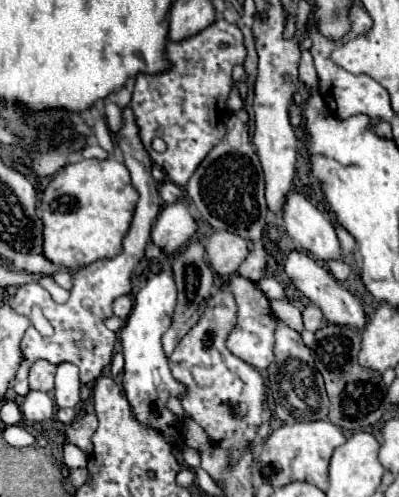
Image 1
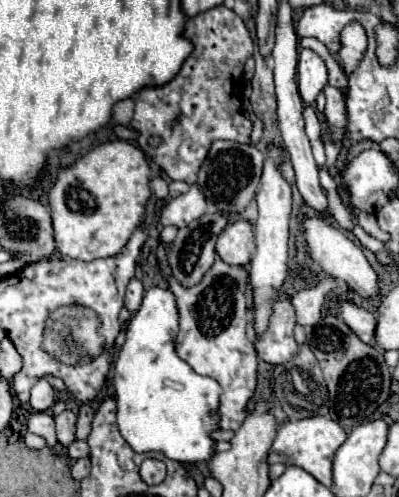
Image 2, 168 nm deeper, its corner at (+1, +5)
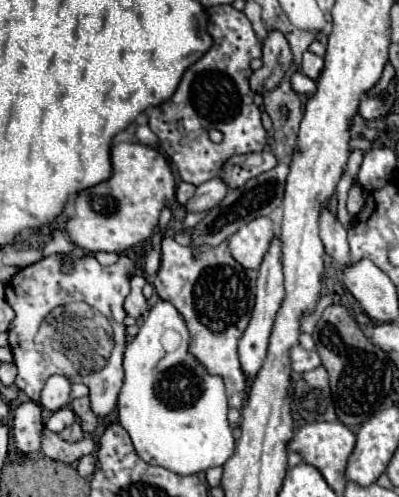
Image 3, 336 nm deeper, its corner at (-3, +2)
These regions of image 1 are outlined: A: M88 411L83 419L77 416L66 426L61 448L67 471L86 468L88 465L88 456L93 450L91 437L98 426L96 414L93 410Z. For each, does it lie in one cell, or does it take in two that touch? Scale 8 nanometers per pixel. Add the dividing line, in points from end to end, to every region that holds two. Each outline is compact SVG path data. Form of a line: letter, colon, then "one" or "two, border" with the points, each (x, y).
A: two, border (64, 439), (76, 445), (87, 456)

